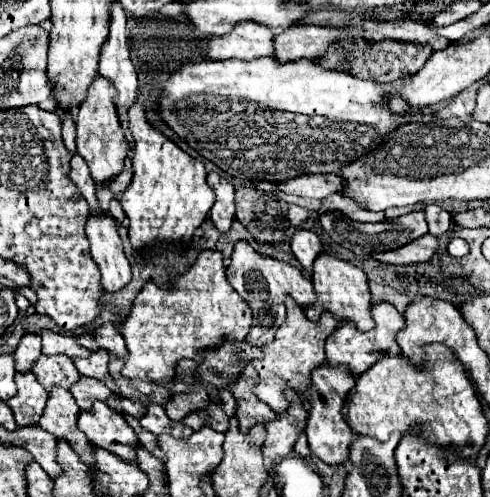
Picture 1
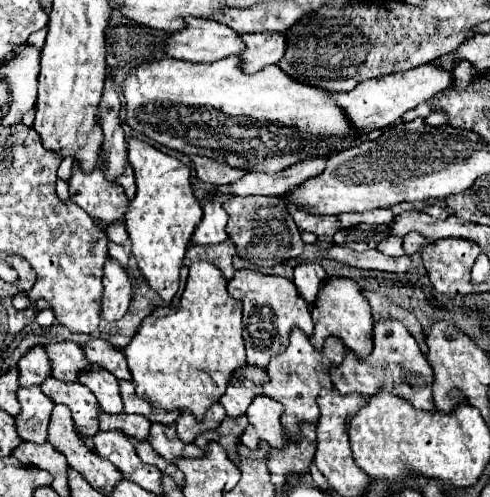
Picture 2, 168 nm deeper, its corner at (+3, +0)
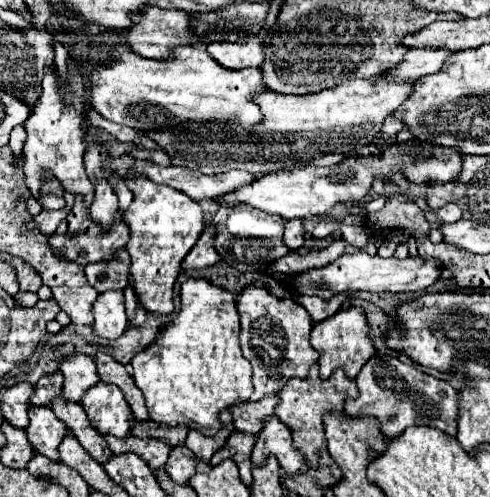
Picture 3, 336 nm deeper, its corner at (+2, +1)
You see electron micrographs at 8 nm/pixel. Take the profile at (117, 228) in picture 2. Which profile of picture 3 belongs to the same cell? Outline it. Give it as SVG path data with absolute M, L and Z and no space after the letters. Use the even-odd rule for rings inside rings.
M124 248L114 256L110 262L90 264L84 268L88 284L98 290L98 294L108 290L126 290L128 282L128 268L130 268L130 256L124 252Z

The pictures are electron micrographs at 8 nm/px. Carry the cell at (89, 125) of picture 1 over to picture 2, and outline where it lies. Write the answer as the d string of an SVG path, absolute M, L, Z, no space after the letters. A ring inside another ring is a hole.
M77 161L73 163L69 177L69 197L93 219L101 219L107 225L123 219L123 213L127 209L123 187L115 181L107 181L101 163L95 165L95 169L89 173L85 173L81 165L77 165Z

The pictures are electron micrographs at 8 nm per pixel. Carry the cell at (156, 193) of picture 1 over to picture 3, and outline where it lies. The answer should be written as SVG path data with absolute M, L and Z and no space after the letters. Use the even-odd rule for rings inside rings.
M136 178L126 182L130 192L134 194L134 200L130 208L122 214L122 220L128 224L130 240L126 244L126 252L130 254L130 282L136 292L138 304L150 312L150 314L170 314L174 310L172 304L172 288L180 274L180 264L184 256L190 252L190 248L196 244L198 236L204 232L204 214L196 200L190 200L184 196L184 192L178 192L174 188L168 188L164 184L152 184L148 178Z

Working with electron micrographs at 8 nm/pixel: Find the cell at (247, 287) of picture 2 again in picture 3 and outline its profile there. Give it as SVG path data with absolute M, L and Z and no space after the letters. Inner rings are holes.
M260 282L244 288L238 294L240 312L240 344L246 360L250 360L254 376L254 394L250 400L262 400L268 392L266 388L276 388L280 392L288 378L306 378L310 366L318 360L318 352L310 346L310 314L294 300L280 300L272 296Z

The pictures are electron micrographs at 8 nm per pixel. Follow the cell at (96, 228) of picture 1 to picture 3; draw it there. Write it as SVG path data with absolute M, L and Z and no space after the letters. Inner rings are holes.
M104 292L98 296L92 308L94 314L94 326L92 330L106 338L106 340L116 340L124 334L128 328L128 318L124 312L124 294L122 292Z

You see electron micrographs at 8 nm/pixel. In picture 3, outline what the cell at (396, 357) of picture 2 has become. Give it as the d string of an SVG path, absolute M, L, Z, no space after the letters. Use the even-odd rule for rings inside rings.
M370 358L366 366L356 376L356 384L360 390L360 396L356 400L346 400L346 414L348 416L372 416L380 422L380 430L386 436L386 440L398 438L408 426L430 426L438 428L450 436L456 436L458 424L454 424L454 416L458 416L458 394L456 390L442 380L436 380L432 376L426 376L424 372L418 372L414 366L402 364L398 358Z

